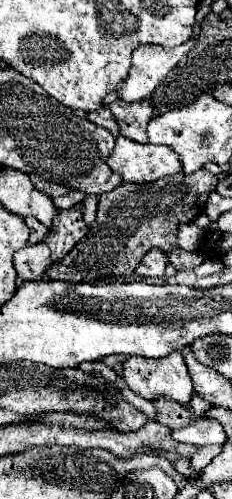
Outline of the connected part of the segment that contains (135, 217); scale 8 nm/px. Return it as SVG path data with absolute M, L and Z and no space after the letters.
M200 169L192 175L186 173L176 173L166 177L166 181L158 181L158 183L144 183L144 185L136 185L136 183L124 183L120 187L116 187L110 193L104 193L98 201L98 211L96 211L96 223L90 225L90 233L62 259L52 263L52 267L46 271L48 279L62 279L62 281L72 281L72 283L96 283L100 279L106 277L118 277L118 275L130 275L134 273L134 269L138 267L140 259L152 249L158 247L162 251L168 251L172 247L176 247L176 231L180 223L190 223L196 215L200 215L206 207L206 199L210 195L210 191L216 189L216 175L208 173L206 169Z

